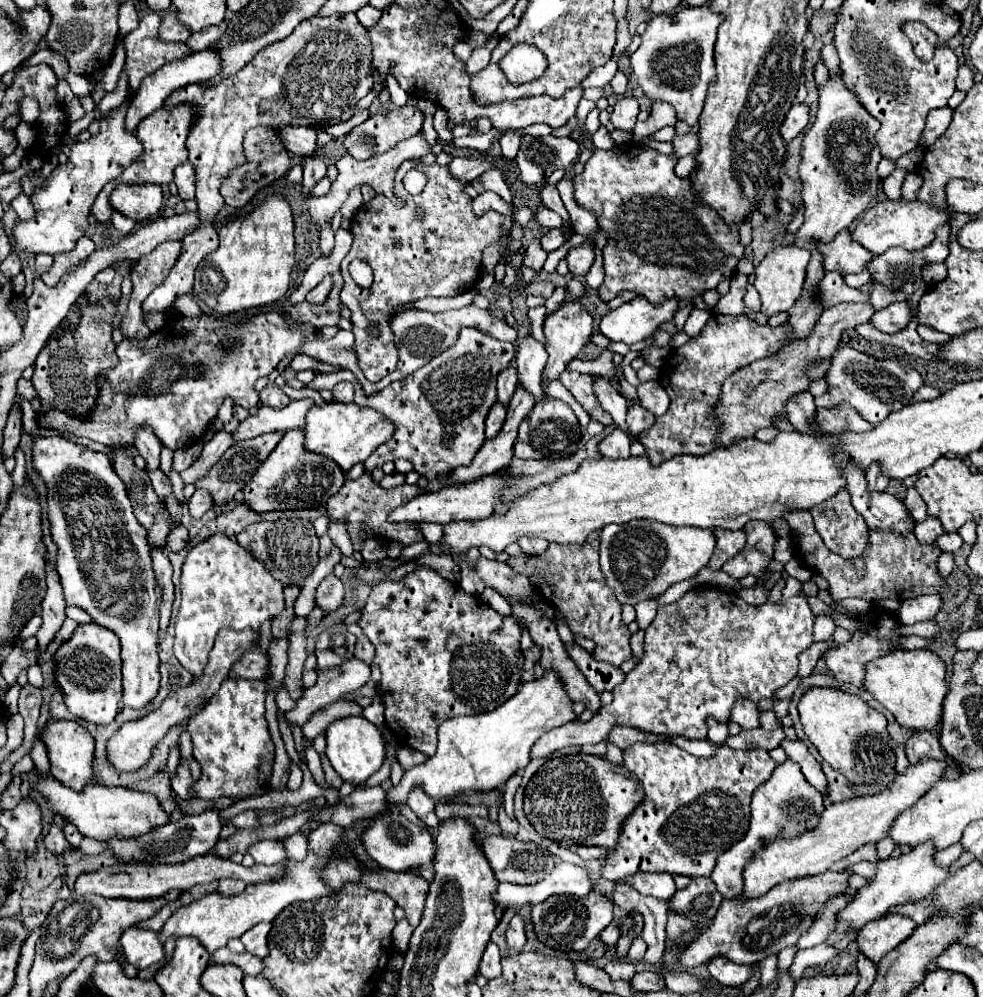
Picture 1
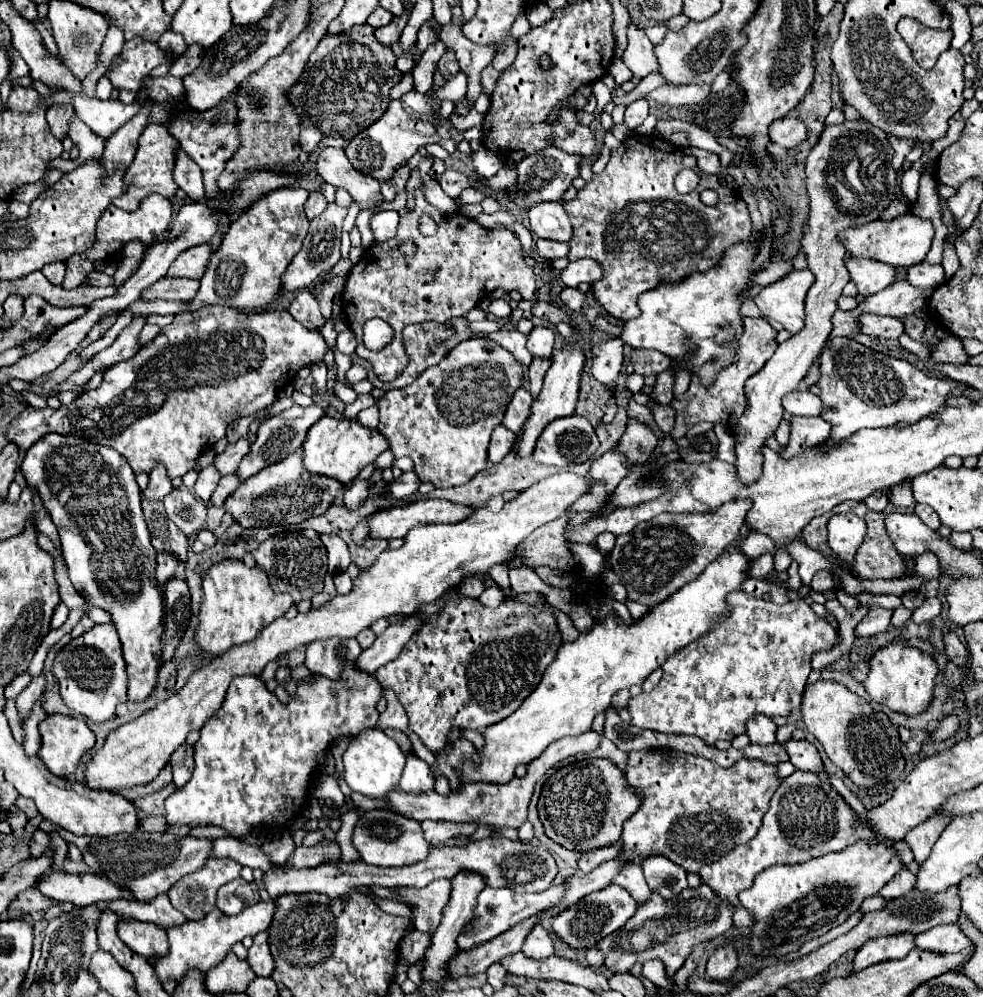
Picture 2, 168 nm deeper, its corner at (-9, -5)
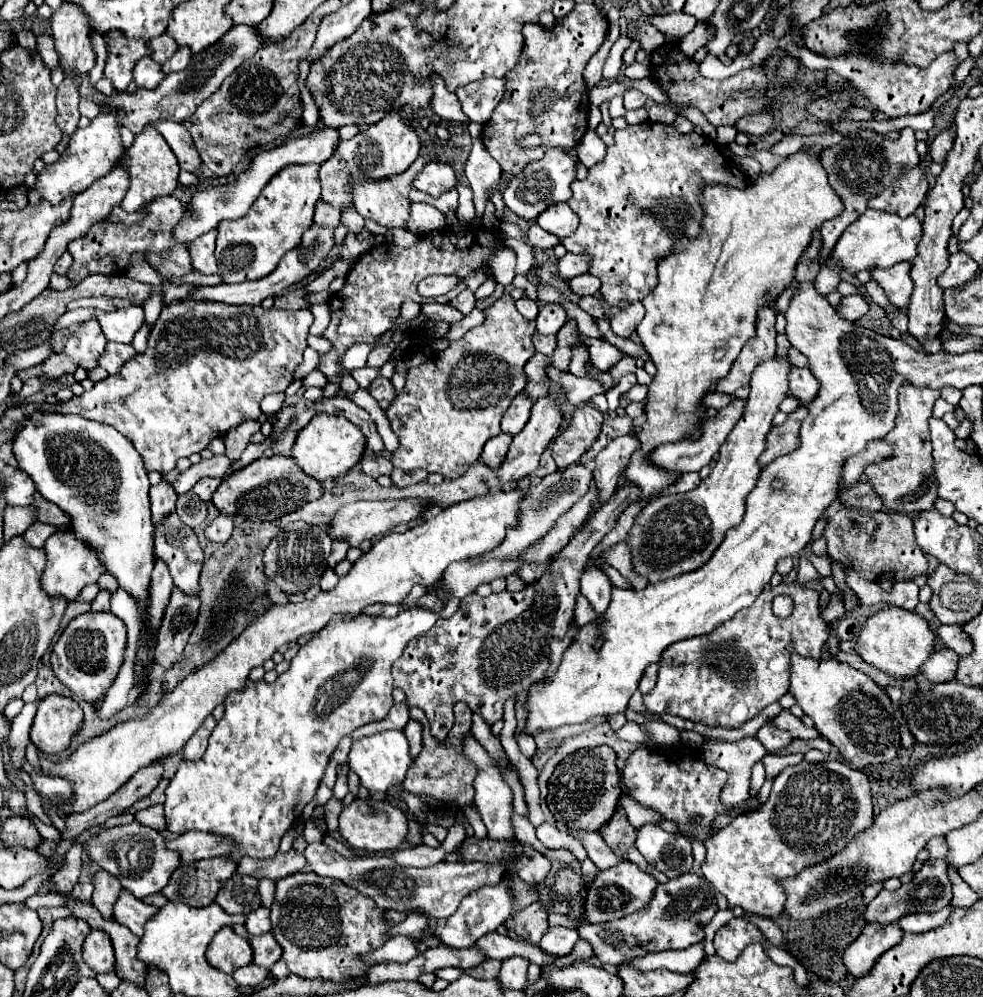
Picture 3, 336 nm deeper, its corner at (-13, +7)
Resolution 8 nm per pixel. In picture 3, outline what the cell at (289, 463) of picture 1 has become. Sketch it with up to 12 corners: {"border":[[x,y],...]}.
{"border":[[292,457],[226,475],[220,513],[274,521],[322,495]]}

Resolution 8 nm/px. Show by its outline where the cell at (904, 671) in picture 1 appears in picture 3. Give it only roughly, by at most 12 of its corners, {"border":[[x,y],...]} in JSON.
{"border":[[884,607],[854,651],[874,667],[914,677],[934,651],[926,619]]}

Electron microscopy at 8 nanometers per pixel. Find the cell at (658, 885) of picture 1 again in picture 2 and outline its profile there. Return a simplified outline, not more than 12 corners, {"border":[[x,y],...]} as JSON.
{"border":[[660,855],[640,863],[648,887],[672,899],[688,887],[686,871]]}

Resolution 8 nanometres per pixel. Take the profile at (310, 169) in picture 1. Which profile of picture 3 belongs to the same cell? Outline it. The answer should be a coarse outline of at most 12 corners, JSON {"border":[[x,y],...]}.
{"border":[[318,201],[314,225],[336,229],[340,211],[324,201]]}

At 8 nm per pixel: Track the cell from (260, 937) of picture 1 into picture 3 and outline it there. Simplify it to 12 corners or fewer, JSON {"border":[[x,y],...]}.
{"border":[[272,933],[252,937],[252,963],[270,969],[282,957]]}

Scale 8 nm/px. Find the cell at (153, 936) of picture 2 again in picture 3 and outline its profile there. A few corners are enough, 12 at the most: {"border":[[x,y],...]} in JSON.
{"border":[[124,889],[114,903],[114,921],[142,937],[156,907]]}

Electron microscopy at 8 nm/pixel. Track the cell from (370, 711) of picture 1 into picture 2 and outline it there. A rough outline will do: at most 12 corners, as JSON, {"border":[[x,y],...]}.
{"border":[[346,665],[288,705],[234,679],[194,745],[170,825],[242,839],[300,813],[316,755],[376,727]]}

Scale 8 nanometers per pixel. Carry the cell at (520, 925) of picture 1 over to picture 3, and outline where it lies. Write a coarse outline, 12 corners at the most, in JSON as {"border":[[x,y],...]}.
{"border":[[550,927],[540,947],[548,955],[570,955],[576,929]]}

